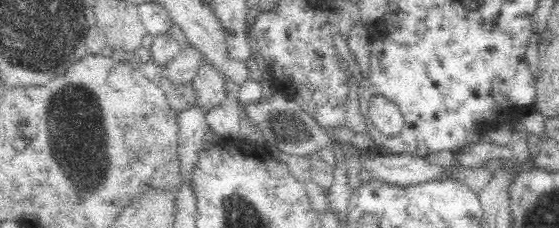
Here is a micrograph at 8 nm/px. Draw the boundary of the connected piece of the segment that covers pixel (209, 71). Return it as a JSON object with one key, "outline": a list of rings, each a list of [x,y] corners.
{"outline":[[[205,63],[202,69],[199,69],[192,82],[198,92],[198,106],[203,109],[206,115],[213,109],[220,110],[220,106],[226,103],[227,82],[209,63]]]}

